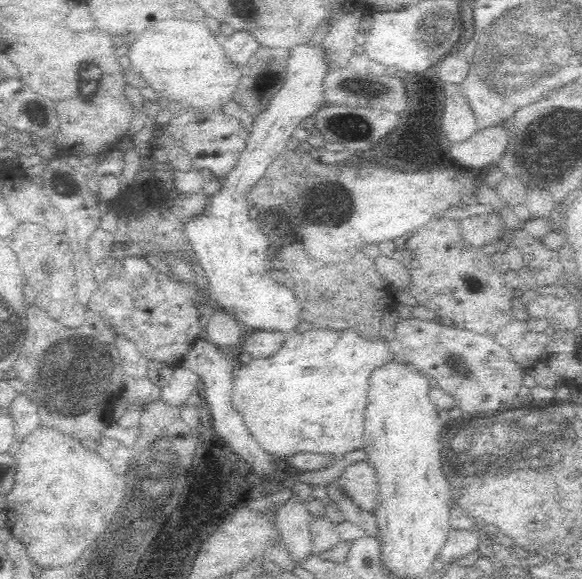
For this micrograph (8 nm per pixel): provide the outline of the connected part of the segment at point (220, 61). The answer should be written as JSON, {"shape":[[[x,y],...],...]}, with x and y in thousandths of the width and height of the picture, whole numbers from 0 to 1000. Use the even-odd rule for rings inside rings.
{"shape":[[[278,35],[268,48],[254,48],[244,55],[237,69],[223,83],[223,111],[234,124],[241,124],[268,159],[282,166],[320,176],[320,183],[337,187],[381,187],[388,176],[402,169],[416,142],[416,121],[395,97],[381,76],[361,59],[354,41],[320,38],[320,35]],[[330,169],[330,180],[323,180]]]}

